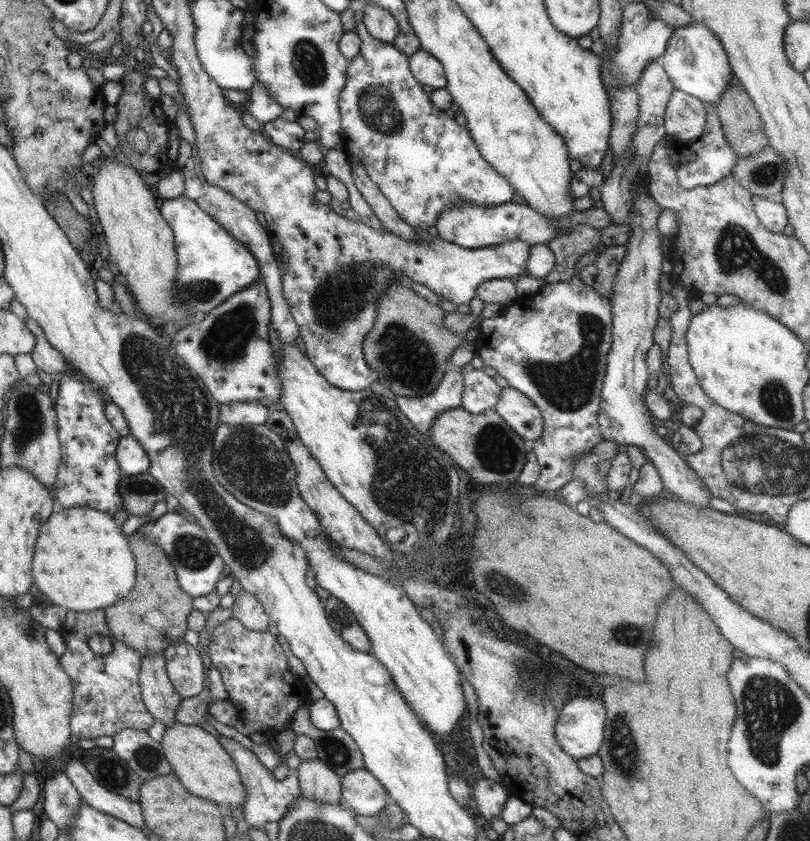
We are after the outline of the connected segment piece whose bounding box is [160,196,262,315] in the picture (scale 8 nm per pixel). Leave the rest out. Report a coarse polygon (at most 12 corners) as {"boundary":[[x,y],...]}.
{"boundary":[[164,200],[176,297],[208,314],[260,265],[196,201]]}

